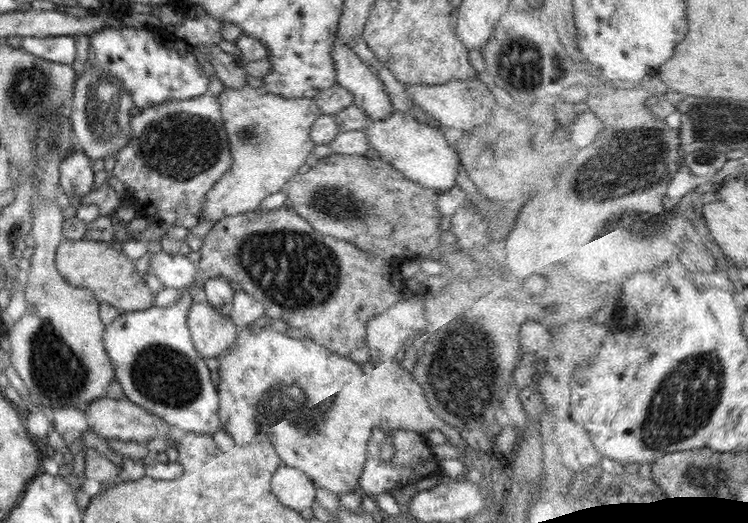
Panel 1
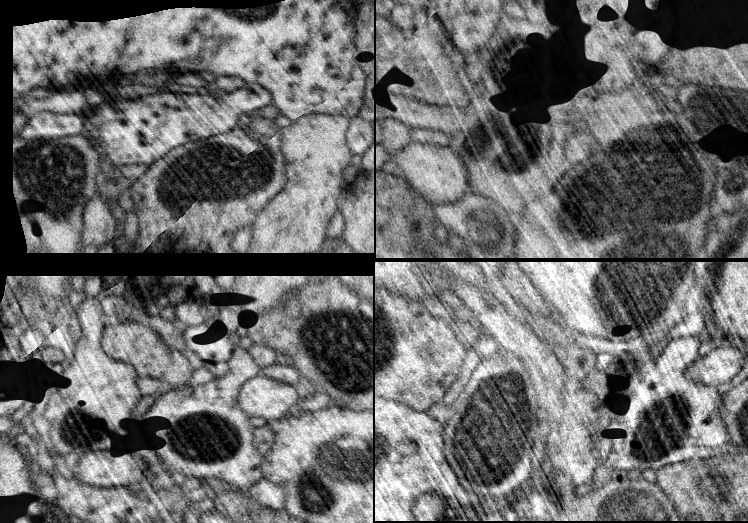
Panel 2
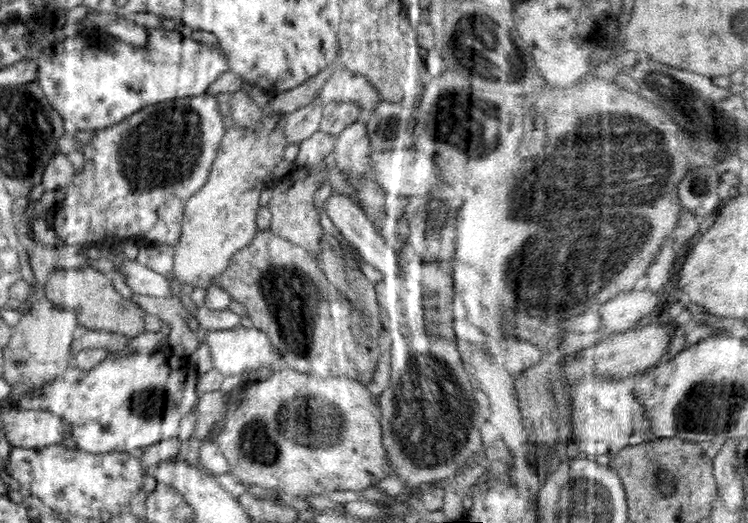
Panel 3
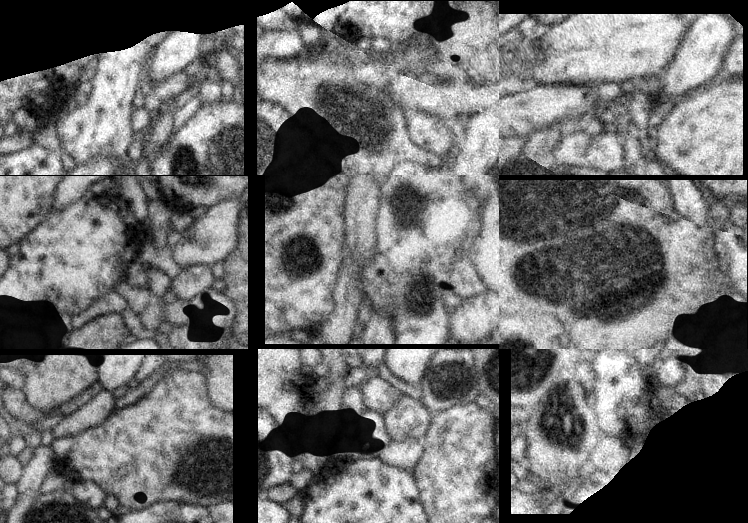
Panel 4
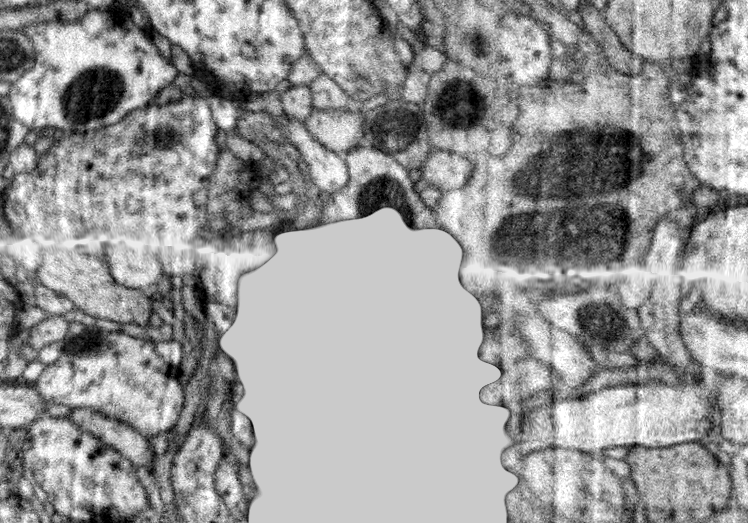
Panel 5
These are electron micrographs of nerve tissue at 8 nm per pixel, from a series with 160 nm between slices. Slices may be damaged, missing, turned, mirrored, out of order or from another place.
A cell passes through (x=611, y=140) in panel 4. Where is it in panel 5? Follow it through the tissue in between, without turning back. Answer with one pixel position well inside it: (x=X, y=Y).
(x=638, y=286)

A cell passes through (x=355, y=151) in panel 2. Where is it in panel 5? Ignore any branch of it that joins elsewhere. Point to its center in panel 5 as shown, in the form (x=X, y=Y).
(x=296, y=103)

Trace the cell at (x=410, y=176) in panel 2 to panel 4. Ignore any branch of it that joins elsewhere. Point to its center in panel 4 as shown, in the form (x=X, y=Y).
(x=477, y=315)

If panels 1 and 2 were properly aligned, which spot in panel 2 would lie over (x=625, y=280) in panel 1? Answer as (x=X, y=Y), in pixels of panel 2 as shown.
(x=613, y=343)

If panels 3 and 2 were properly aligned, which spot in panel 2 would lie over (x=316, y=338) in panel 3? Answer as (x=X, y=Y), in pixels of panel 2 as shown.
(x=379, y=374)

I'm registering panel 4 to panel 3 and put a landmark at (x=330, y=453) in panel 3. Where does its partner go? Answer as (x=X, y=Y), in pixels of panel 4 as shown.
(x=228, y=127)

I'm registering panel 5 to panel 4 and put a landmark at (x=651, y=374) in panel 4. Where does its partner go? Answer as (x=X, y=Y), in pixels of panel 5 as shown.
(x=569, y=49)

